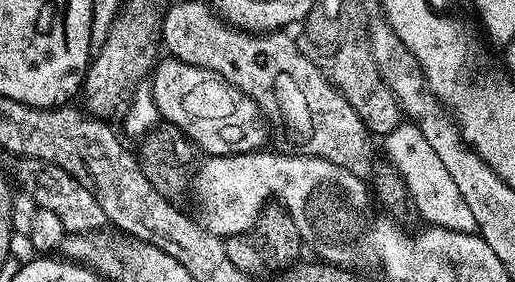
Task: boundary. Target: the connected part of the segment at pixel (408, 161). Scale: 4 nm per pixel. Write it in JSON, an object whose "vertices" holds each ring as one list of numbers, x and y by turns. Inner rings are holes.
{"vertices":[[401,123,391,133,384,137,386,143,386,158,389,164,398,170,410,192,410,198,416,203,418,216,427,226,439,229,451,229,457,233,474,233,476,226,472,210,460,195,452,175,444,163,440,163,436,151,432,151,428,139,424,139,420,127,409,123]]}

